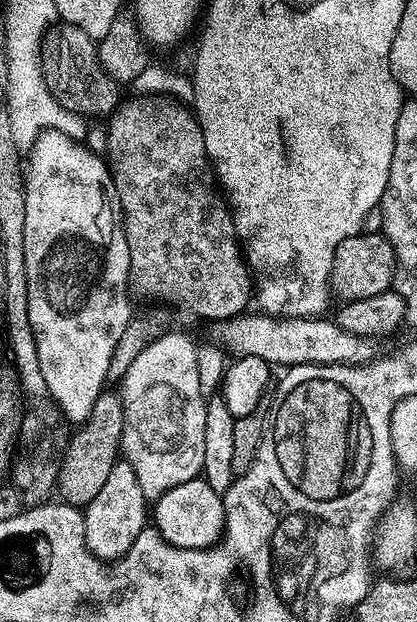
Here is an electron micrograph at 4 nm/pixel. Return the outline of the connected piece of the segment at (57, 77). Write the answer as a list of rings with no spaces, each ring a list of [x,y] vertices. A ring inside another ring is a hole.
[[[63,21],[53,22],[40,42],[40,68],[46,89],[50,89],[62,109],[88,121],[100,119],[103,115],[111,116],[121,106],[121,84],[113,80],[103,68],[97,44],[97,40],[82,33],[82,29]]]

